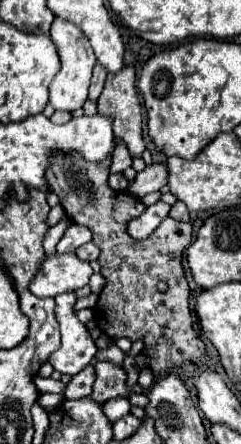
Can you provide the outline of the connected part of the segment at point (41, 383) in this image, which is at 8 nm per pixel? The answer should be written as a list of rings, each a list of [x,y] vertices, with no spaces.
[[[39,374],[34,377],[34,383],[39,391],[42,393],[55,393],[64,395],[66,385],[60,380],[52,378],[42,378]]]

